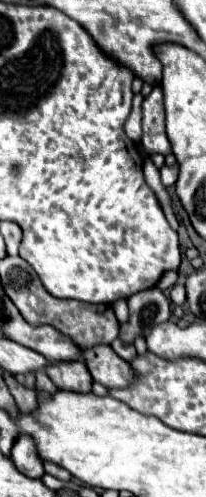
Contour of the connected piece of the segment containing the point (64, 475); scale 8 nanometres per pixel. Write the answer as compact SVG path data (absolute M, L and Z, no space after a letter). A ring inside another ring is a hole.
M44 462L43 465L45 473L50 474L60 480L69 481L72 478L71 474L67 472L67 470L53 464L52 462Z

